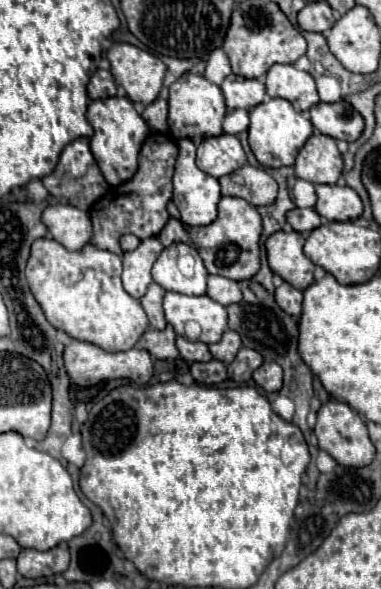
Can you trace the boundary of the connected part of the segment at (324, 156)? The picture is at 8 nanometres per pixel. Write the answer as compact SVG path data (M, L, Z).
M320 132L312 134L296 156L296 176L312 184L336 184L342 174L342 156L336 140Z

